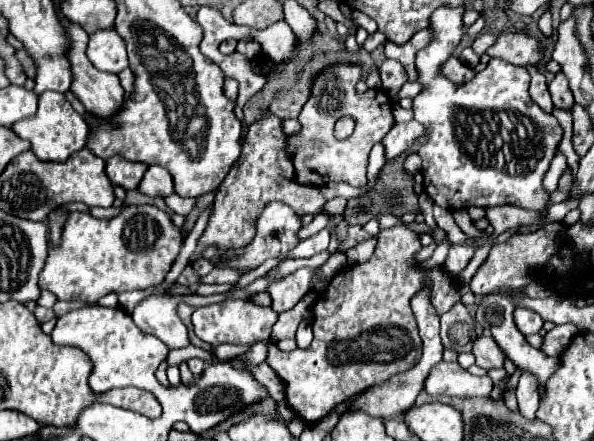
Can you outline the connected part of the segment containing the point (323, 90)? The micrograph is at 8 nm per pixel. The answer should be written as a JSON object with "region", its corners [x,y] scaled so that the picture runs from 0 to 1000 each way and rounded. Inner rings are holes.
{"region":[[[566,143],[539,161],[522,202],[522,220],[505,252],[505,297],[485,306],[485,338],[478,338],[495,370],[498,410],[508,420],[545,424],[556,410],[579,410],[596,424],[616,420],[616,379],[623,338],[646,315],[646,306],[660,293],[660,234],[657,220],[643,202],[620,202],[616,211],[599,206],[599,188],[609,179],[609,147]],[[572,265],[593,265],[599,274],[599,293],[589,315],[569,320],[562,315],[562,279]]]}

